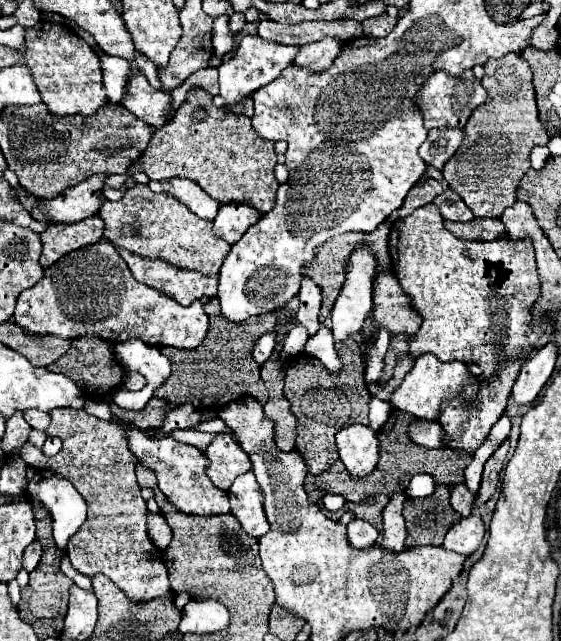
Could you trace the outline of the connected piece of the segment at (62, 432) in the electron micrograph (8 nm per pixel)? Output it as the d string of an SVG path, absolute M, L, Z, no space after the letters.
M55 409L51 411L51 425L45 435L63 441L61 453L45 457L37 447L25 443L21 447L21 459L35 469L49 469L69 479L89 507L87 521L67 543L71 565L87 577L103 573L135 603L167 595L171 591L169 573L163 555L147 535L147 505L135 479L137 457L129 451L121 425L101 421L85 409Z

